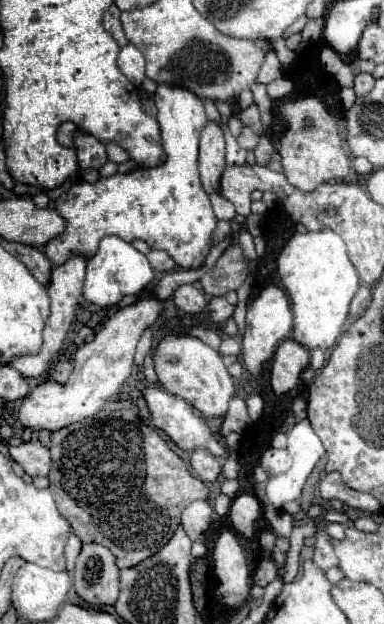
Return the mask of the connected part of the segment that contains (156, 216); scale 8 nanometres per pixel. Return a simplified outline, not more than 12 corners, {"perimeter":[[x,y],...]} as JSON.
{"perimeter":[[158,85],[166,161],[76,181],[46,257],[108,235],[202,267],[218,219],[198,175],[200,97]]}

